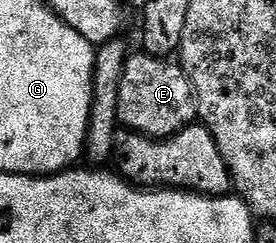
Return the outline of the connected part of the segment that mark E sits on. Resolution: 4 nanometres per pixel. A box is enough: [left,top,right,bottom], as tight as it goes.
[118,51,198,137]

